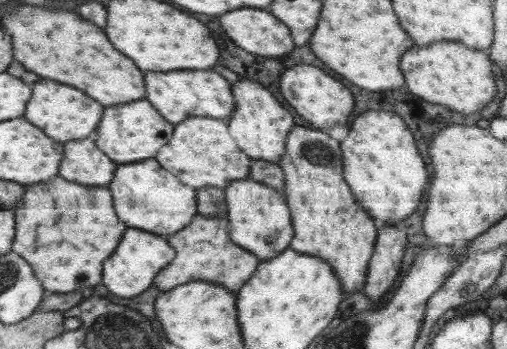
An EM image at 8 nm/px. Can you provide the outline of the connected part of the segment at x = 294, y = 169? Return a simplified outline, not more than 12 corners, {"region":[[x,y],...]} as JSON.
{"region":[[293,127],[279,166],[291,249],[364,290],[375,221],[350,193],[342,143]]}

